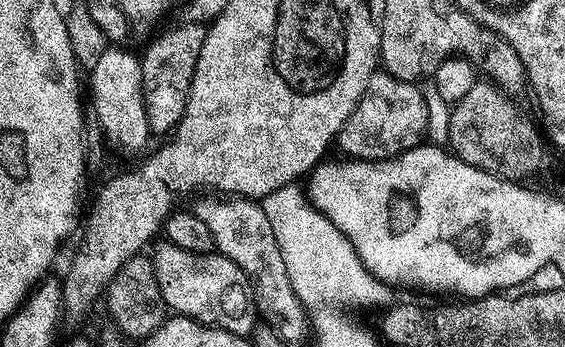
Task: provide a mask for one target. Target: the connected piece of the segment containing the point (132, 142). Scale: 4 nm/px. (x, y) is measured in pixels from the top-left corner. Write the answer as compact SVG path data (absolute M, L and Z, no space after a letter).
M108 48L102 52L86 78L86 86L92 89L92 110L96 113L99 129L122 146L132 150L144 146L150 139L146 104L142 96L142 68L140 58L124 48Z

